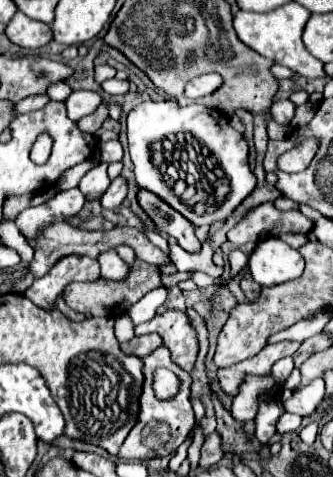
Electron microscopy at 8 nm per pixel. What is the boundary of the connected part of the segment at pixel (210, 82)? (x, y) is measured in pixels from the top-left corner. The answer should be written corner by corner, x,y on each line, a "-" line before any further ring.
206,73
206,75
194,77
194,79
186,85
186,93
184,93
184,95
190,97
190,99
196,99
196,97
214,93
220,85
222,85
222,77
220,77
218,73

